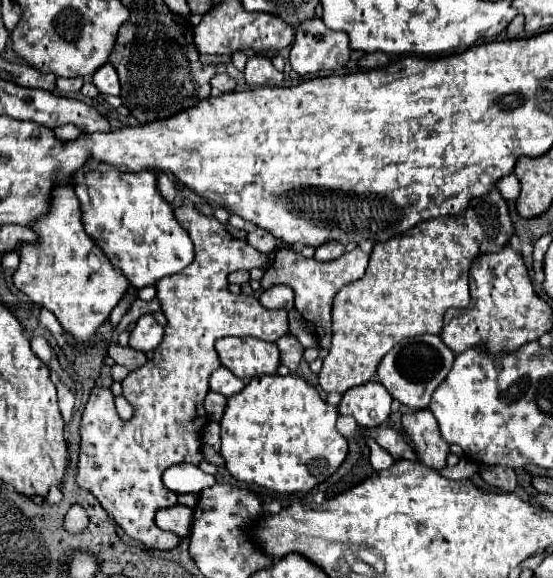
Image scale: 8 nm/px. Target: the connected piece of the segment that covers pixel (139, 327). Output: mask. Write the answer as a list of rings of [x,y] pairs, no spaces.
[[[142,315],[138,319],[134,331],[130,333],[130,347],[136,351],[142,351],[142,353],[154,351],[160,345],[162,335],[164,335],[162,325],[158,325],[152,315]]]

